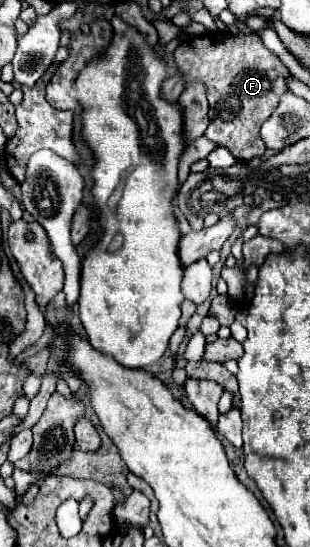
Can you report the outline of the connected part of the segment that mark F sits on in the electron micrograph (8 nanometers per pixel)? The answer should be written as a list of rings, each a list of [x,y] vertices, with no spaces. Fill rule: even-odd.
[[[208,32],[204,36],[188,38],[174,50],[178,70],[186,82],[200,78],[208,88],[210,126],[206,138],[224,146],[240,162],[262,156],[266,146],[260,138],[260,126],[276,110],[278,98],[288,90],[284,76],[288,68],[272,54],[258,36],[234,36],[228,32]]]

